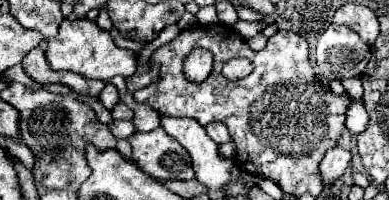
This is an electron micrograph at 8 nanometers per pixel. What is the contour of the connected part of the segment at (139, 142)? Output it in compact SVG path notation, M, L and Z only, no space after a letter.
M162 127L148 133L136 131L128 141L132 145L132 159L158 181L194 179L188 151L176 143L176 139L166 135Z

